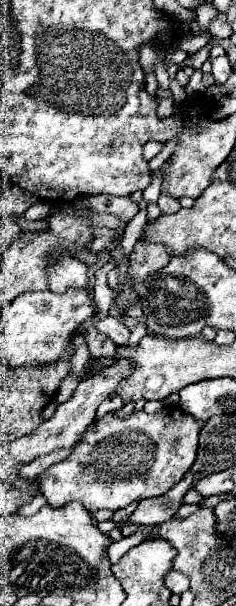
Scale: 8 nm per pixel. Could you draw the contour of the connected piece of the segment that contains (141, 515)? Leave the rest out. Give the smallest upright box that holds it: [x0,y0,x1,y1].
[117,471,195,529]

